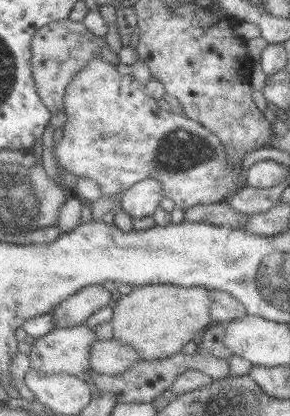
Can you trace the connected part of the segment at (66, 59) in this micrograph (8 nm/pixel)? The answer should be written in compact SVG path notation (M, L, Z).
M68 18L45 25L36 32L32 49L33 58L31 60L37 89L40 98L54 116L59 113L68 114L67 87L74 76L82 71L93 57L102 56L113 64L120 64L117 53L110 49L108 41L88 29L83 20L72 21Z

